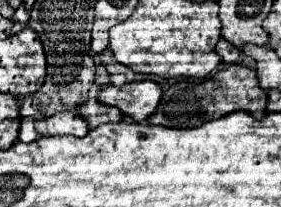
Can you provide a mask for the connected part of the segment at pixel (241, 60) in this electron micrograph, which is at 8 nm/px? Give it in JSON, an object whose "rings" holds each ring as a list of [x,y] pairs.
{"rings":[[[219,40],[217,44],[217,54],[223,58],[223,62],[229,62],[229,64],[243,64],[243,66],[249,66],[249,68],[255,68],[255,60],[245,56],[241,48],[237,46],[231,46],[227,40]]]}

